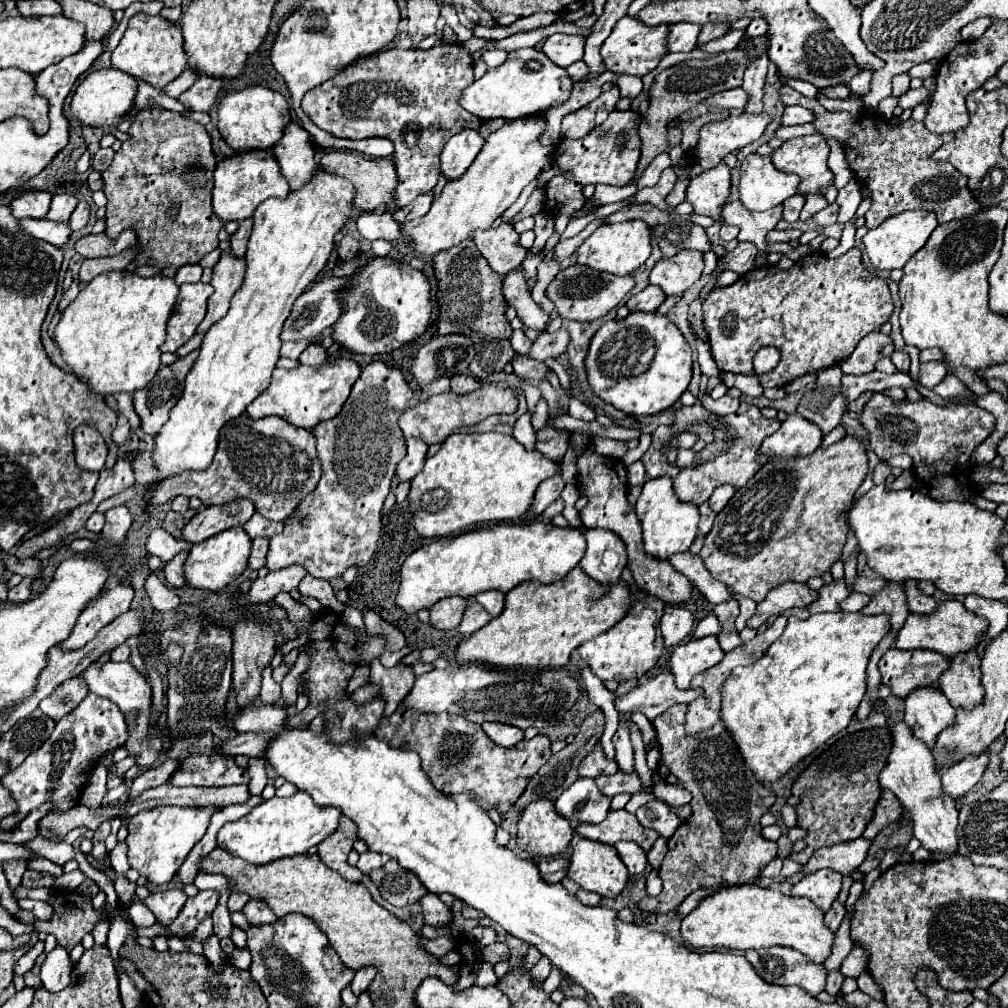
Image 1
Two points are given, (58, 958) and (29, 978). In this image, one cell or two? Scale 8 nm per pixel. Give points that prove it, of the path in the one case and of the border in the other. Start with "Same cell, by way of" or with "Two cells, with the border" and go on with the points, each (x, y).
Two cells, with the border (42, 986), (40, 970), (41, 965), (44, 963), (45, 960), (44, 954)

